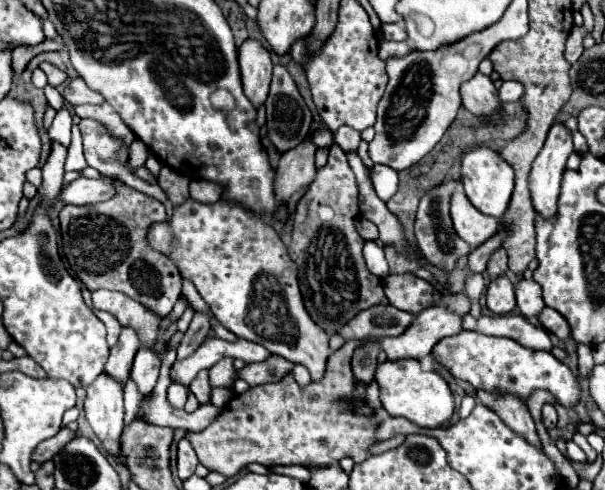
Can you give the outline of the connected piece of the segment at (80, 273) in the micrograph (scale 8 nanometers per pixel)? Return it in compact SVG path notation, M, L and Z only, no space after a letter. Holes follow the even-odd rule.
M120 186L118 194L112 200L106 200L100 204L64 206L64 210L60 212L60 234L62 234L62 250L70 264L72 274L78 276L78 280L90 292L100 290L100 288L124 292L130 298L144 304L146 308L150 308L152 312L156 312L158 316L168 316L182 292L182 278L180 278L176 264L168 256L164 256L158 250L152 250L152 246L148 246L150 226L156 222L164 222L164 220L166 220L166 210L164 210L162 202L158 202L156 198L146 196L130 186ZM114 220L122 228L114 228Z

